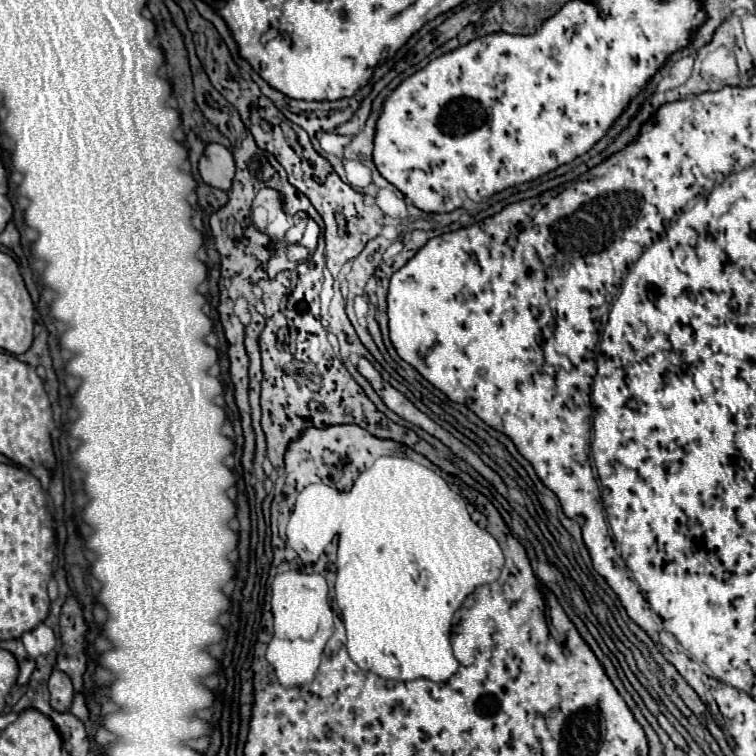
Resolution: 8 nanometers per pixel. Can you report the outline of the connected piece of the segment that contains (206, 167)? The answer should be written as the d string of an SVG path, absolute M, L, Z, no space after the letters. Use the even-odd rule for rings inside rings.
M209 143L199 159L199 173L205 183L211 187L229 191L231 181L235 175L235 161L233 155L229 159L229 149L219 143Z

